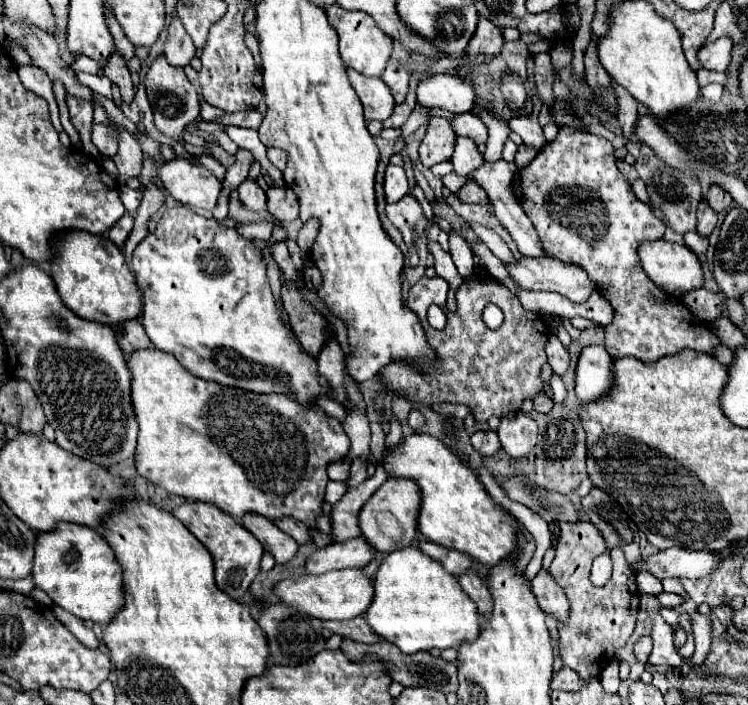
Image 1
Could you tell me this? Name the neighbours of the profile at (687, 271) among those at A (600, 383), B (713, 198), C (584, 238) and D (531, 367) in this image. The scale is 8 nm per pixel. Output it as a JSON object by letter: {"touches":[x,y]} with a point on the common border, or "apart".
{"A":"apart","B":"apart","C":{"touches":[646,273]},"D":"apart"}

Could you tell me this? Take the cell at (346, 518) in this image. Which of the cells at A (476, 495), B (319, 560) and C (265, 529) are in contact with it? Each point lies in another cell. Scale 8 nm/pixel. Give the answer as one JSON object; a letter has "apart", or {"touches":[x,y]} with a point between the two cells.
{"A":{"touches":[384,469]},"B":{"touches":[347,539]},"C":"apart"}

